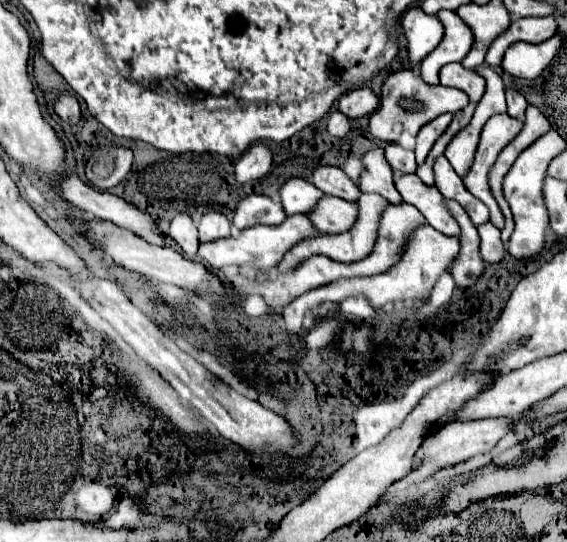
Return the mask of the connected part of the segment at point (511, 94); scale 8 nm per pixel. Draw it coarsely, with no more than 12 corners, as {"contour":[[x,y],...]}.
{"contour":[[513,88],[507,94],[507,114],[523,118],[527,100]]}

